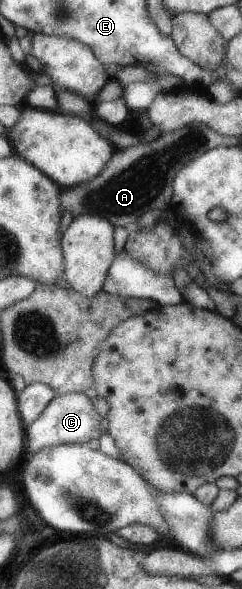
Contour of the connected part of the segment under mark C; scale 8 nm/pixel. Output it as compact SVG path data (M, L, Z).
M70 392L59 396L54 396L43 412L32 422L25 426L25 447L24 455L43 447L55 446L58 444L84 444L90 439L99 439L100 421L102 418L98 411L92 406L91 399L84 392Z

